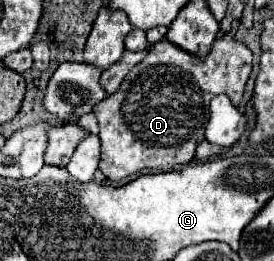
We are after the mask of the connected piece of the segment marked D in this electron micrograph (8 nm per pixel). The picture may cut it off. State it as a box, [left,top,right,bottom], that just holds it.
[94,20,252,182]

